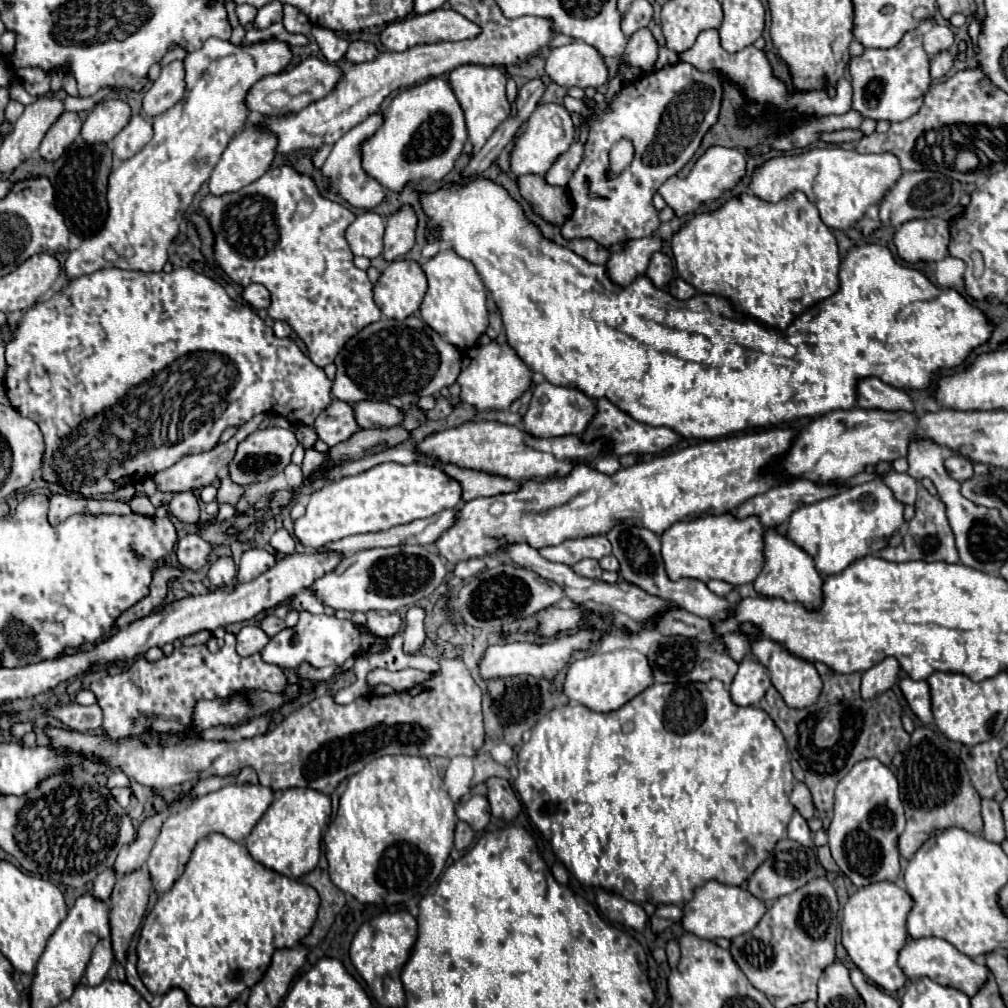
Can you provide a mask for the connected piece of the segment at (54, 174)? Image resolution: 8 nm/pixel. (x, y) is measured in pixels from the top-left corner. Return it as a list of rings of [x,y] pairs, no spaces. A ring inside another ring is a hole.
[[[74,142],[70,146],[70,150],[66,150],[54,162],[48,162],[44,158],[22,162],[12,172],[10,180],[24,180],[24,178],[32,178],[32,176],[50,178],[50,182],[56,190],[56,206],[58,206],[60,214],[64,214],[70,232],[80,234],[80,236],[92,236],[102,228],[104,218],[108,214],[106,186],[108,186],[110,172],[112,172],[112,152],[106,144],[90,146],[84,142]]]

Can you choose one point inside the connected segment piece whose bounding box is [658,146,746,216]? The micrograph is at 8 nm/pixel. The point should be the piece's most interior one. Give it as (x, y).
(718, 169)

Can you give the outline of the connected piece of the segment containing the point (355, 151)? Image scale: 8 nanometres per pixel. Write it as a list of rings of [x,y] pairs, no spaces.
[[[372,114],[368,116],[362,124],[354,126],[348,134],[344,134],[332,148],[328,160],[324,162],[322,166],[322,174],[324,178],[330,182],[330,190],[334,194],[338,194],[342,200],[346,200],[350,206],[354,208],[364,208],[364,210],[370,210],[370,208],[376,208],[382,200],[384,200],[384,188],[374,180],[370,178],[362,166],[360,166],[360,142],[364,142],[364,138],[372,136],[376,132],[376,128],[382,124],[382,116],[380,114]]]

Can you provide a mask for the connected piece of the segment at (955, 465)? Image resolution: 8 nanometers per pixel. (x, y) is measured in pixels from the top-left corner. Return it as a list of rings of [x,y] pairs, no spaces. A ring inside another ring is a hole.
[[[952,454],[952,456],[946,458],[946,470],[958,482],[966,482],[966,480],[970,480],[974,476],[972,462],[968,458],[960,458],[956,454]]]

